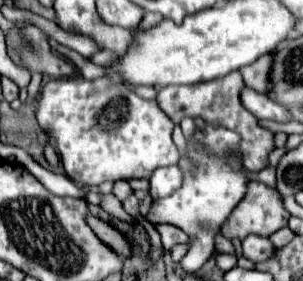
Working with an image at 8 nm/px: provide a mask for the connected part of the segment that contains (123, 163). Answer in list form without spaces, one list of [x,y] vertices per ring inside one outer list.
[[[58,78],[50,80],[38,98],[36,120],[40,128],[54,138],[66,176],[76,184],[98,186],[102,182],[118,182],[130,178],[148,178],[160,166],[178,162],[178,148],[172,142],[174,122],[162,112],[156,100],[146,100],[124,86],[114,86],[108,78]]]

